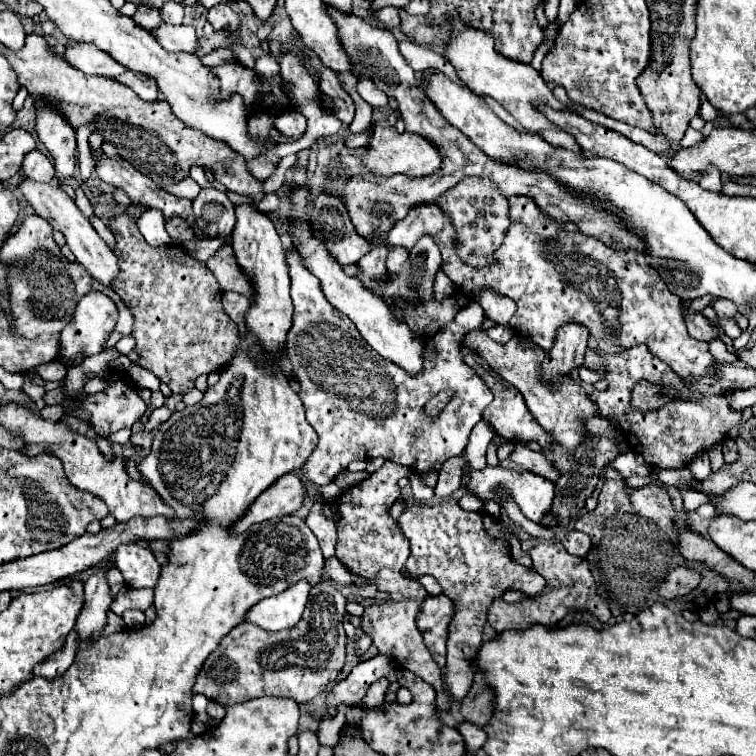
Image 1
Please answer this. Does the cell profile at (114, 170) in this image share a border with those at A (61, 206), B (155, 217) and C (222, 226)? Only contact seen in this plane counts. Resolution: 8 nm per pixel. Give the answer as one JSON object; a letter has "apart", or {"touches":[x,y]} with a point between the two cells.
{"A":"apart","B":{"touches":[158,210]},"C":{"touches":[193,213]}}

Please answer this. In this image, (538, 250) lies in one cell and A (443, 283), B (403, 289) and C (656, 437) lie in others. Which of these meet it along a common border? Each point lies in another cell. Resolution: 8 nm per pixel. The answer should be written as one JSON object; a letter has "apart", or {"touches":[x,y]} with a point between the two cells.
{"A":{"touches":[449,278]},"B":{"touches":[436,246]},"C":{"touches":[649,351]}}

